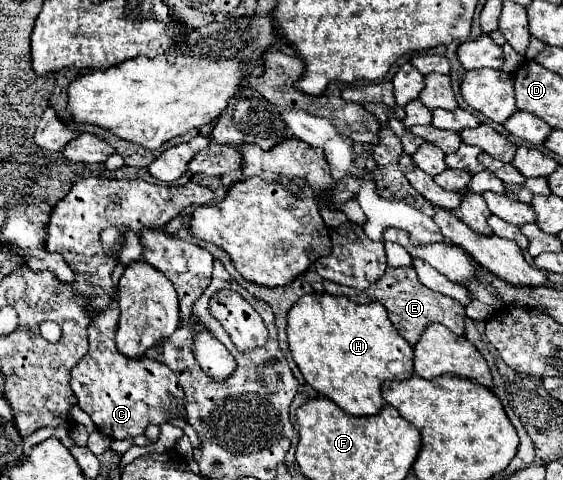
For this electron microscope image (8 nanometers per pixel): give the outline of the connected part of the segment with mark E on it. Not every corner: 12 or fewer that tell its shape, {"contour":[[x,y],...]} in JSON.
{"contour":[[388,267],[358,291],[324,281],[326,293],[378,301],[414,347],[432,323],[464,335],[464,307],[418,281]]}

